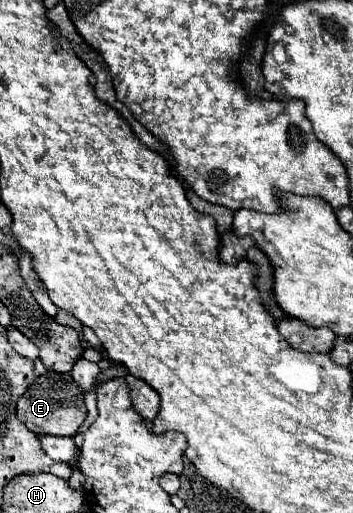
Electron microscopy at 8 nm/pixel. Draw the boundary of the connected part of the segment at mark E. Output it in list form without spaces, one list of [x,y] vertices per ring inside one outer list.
[[[46,372],[38,376],[28,390],[18,398],[16,416],[22,424],[26,424],[34,434],[52,434],[52,436],[74,436],[86,418],[86,406],[80,386],[72,380],[70,374],[54,374]]]

